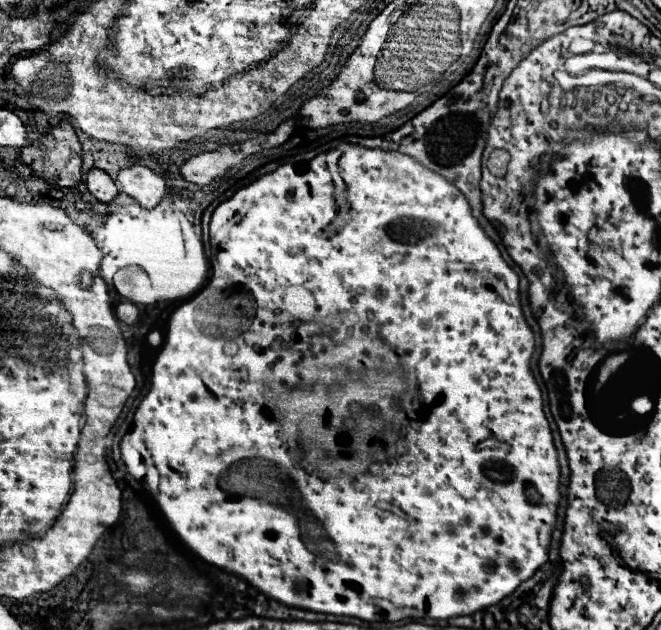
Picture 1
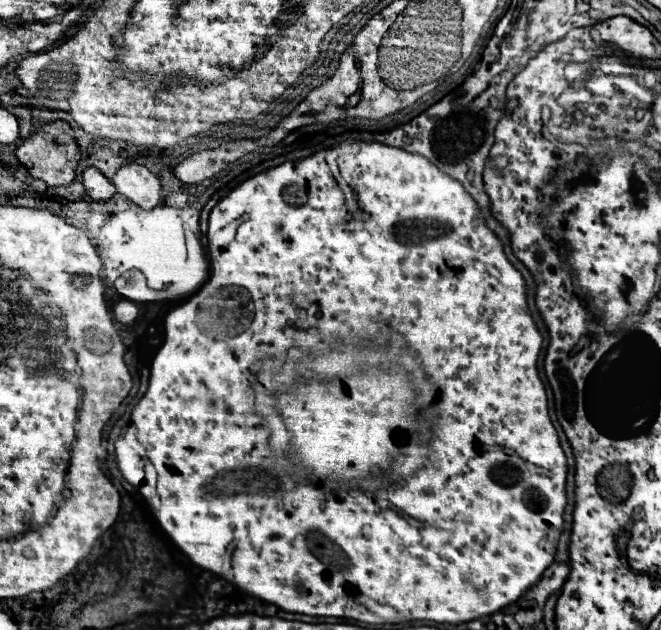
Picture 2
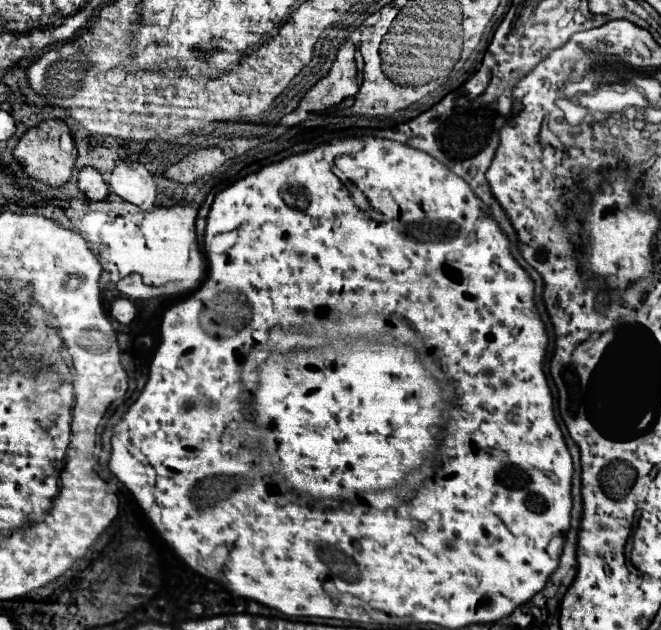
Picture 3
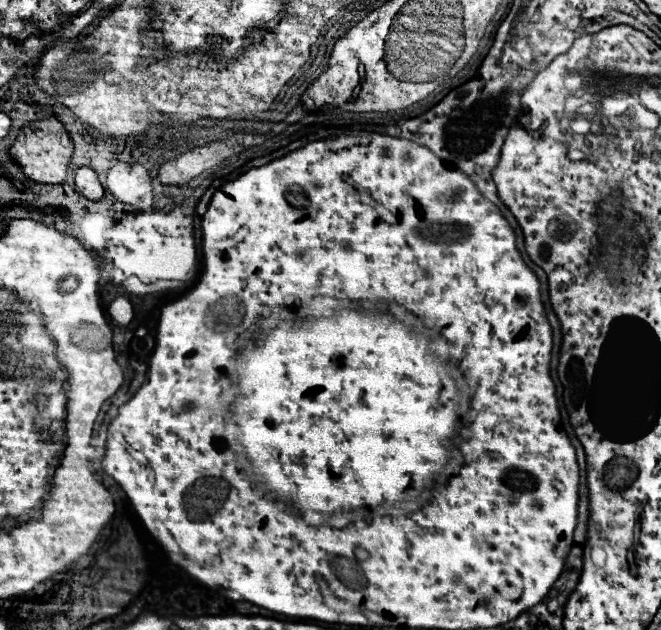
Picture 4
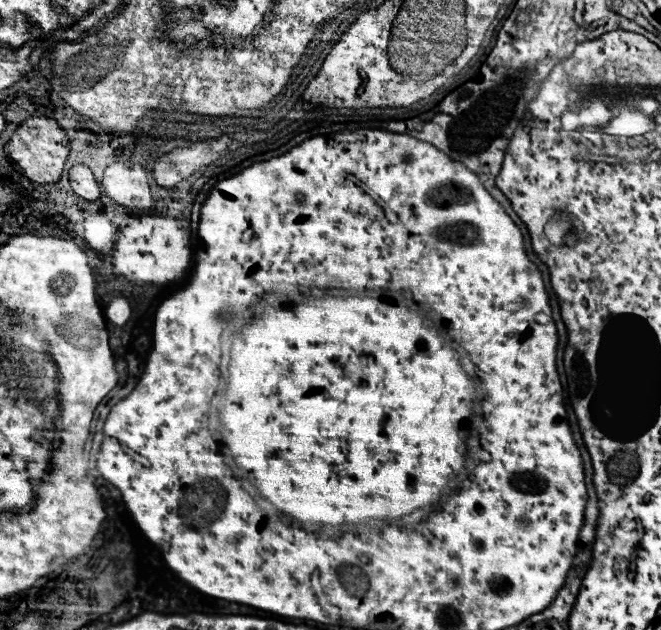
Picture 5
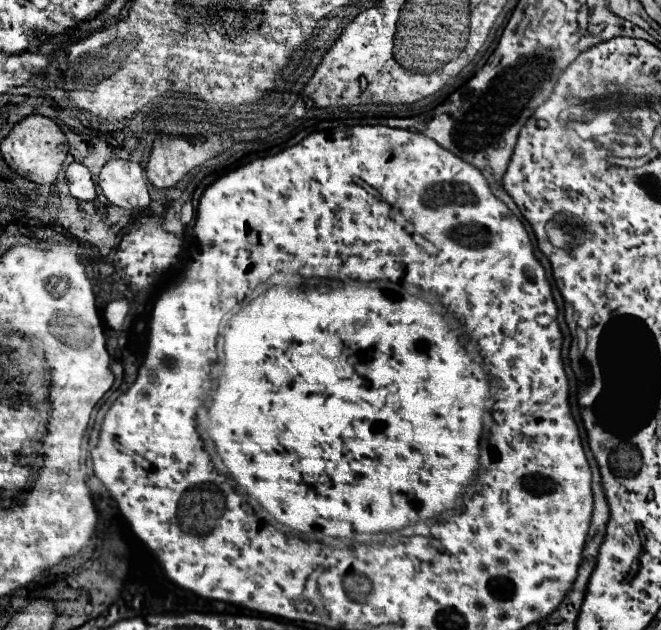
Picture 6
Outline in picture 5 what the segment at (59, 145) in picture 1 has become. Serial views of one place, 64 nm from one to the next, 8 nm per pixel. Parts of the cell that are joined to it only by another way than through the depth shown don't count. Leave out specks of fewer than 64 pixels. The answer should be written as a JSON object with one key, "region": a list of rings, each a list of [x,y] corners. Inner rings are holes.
{"region":[[[28,118],[22,122],[12,136],[12,140],[4,148],[6,156],[20,168],[20,172],[38,184],[54,184],[60,180],[64,164],[70,154],[70,140],[66,138],[66,132],[58,126],[52,118]]]}

